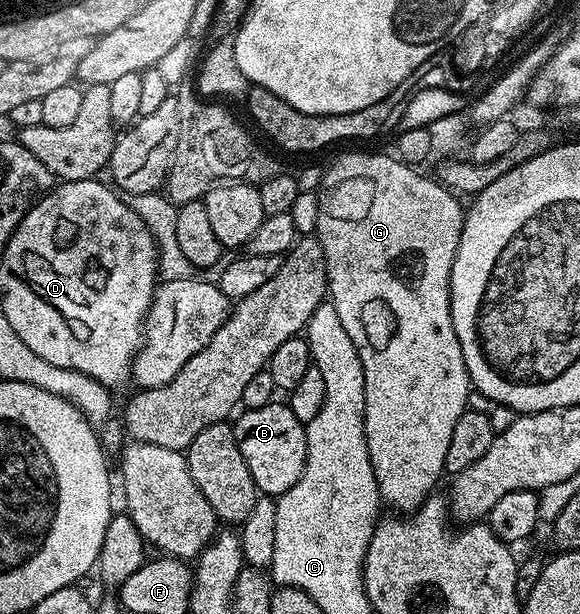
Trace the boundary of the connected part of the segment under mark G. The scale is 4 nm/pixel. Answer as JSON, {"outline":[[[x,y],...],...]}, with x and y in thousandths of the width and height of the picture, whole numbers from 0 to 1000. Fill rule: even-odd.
{"outline":[[[595,249],[574,270],[559,277],[559,288],[550,306],[550,363],[543,381],[557,402],[557,422],[564,435],[566,489],[574,492],[578,513],[584,513],[584,526],[591,526],[591,539],[605,546],[605,559],[612,559],[612,572],[619,572],[619,585],[626,591],[626,630],[629,632],[629,713],[633,715],[633,741],[640,741],[640,761],[647,767],[650,792],[657,801],[657,814],[672,831],[693,837],[712,831],[740,811],[748,801],[753,782],[767,770],[771,726],[778,723],[778,708],[784,704],[784,689],[791,689],[791,676],[810,664],[809,640],[812,622],[805,591],[798,591],[798,565],[791,565],[791,546],[784,546],[784,533],[778,526],[778,435],[784,422],[784,409],[791,402],[791,389],[798,376],[803,342],[786,319],[776,314],[759,295],[745,287],[731,288],[710,269],[700,269],[683,254],[662,256],[657,249]]]}

